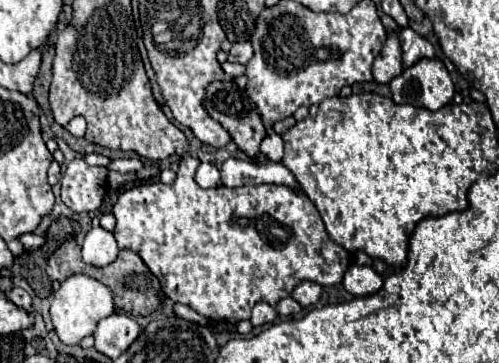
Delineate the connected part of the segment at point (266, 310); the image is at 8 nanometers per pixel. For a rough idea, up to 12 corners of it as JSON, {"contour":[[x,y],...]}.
{"contour":[[266,302],[252,310],[252,326],[262,326],[276,318],[276,310]]}

